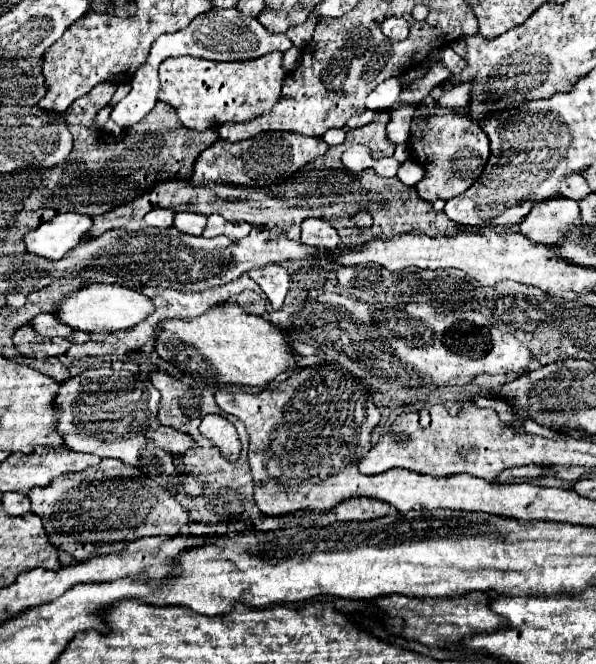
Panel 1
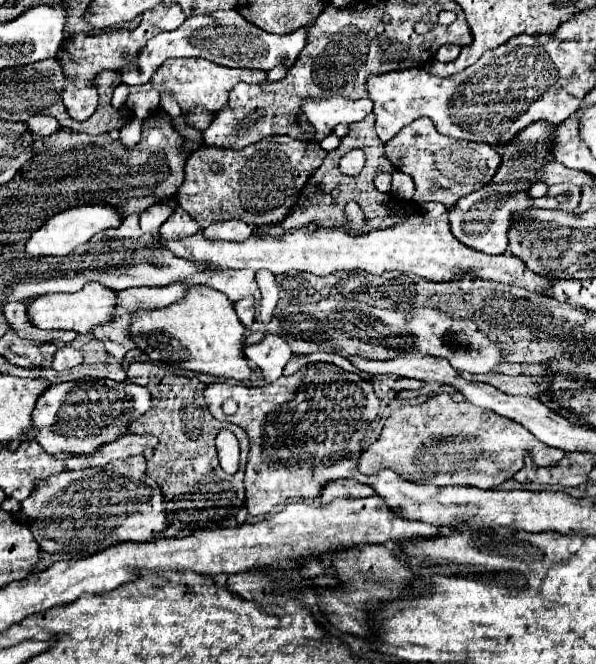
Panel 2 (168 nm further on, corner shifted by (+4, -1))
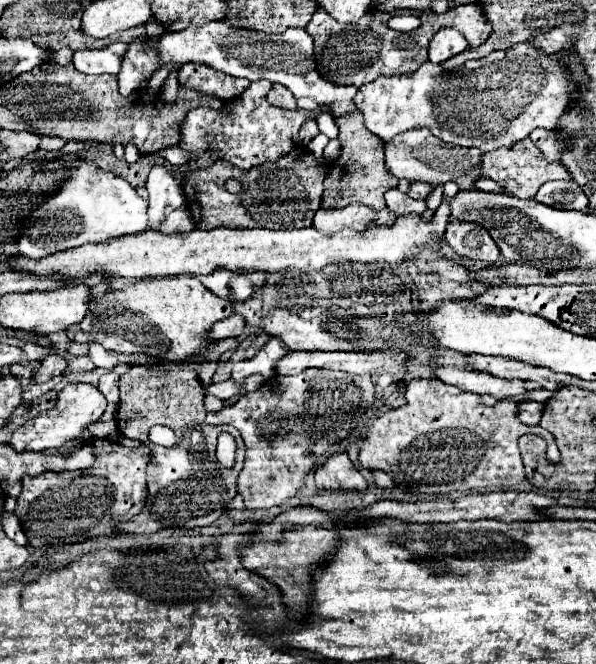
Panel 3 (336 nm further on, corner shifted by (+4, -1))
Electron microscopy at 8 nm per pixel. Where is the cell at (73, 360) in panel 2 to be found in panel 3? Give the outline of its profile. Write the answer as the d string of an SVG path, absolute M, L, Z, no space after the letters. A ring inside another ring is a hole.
M50 353L50 355L42 361L42 365L40 365L38 369L34 369L32 381L34 381L34 383L46 383L46 381L50 381L52 377L62 375L64 369L66 369L66 361L64 361L60 355Z

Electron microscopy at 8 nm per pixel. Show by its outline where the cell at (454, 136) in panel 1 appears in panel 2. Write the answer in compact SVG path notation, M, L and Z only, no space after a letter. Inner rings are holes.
M420 117L406 125L394 139L386 143L386 155L398 171L408 173L416 183L414 201L428 203L438 201L446 207L454 205L462 195L474 193L486 185L500 165L500 155L488 143L474 143L452 139L436 131L434 123L428 117Z

